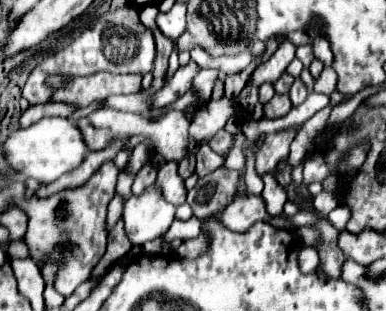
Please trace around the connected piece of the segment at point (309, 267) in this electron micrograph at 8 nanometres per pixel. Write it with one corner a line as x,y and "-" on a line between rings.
304,246
304,248
300,250
298,262
300,262
300,270
304,270
304,272
312,272
312,270
316,270
316,268
318,268
320,258
318,258
318,254
316,254
316,250
314,250
314,248

